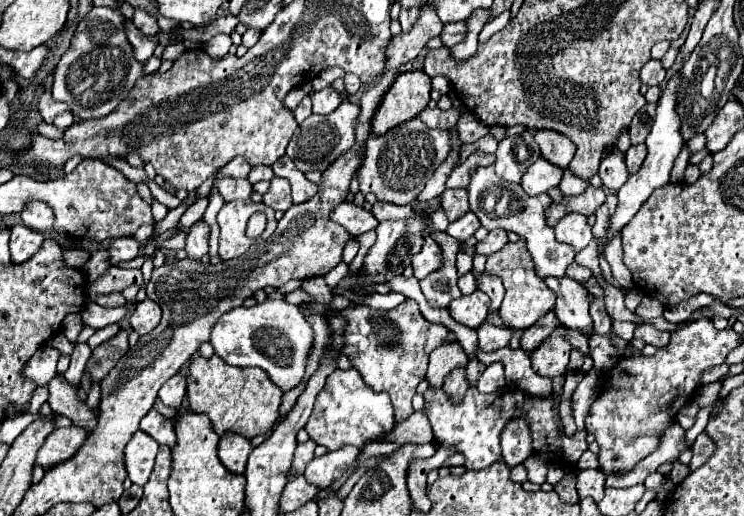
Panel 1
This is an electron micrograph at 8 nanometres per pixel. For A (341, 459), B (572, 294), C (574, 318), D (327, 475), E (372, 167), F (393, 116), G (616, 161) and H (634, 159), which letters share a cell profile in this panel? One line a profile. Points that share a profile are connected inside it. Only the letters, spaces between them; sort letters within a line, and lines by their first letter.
A D
B C
E
F
G
H

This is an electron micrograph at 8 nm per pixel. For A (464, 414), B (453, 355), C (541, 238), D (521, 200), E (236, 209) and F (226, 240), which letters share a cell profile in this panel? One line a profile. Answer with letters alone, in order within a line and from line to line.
A
B
C D
E F

